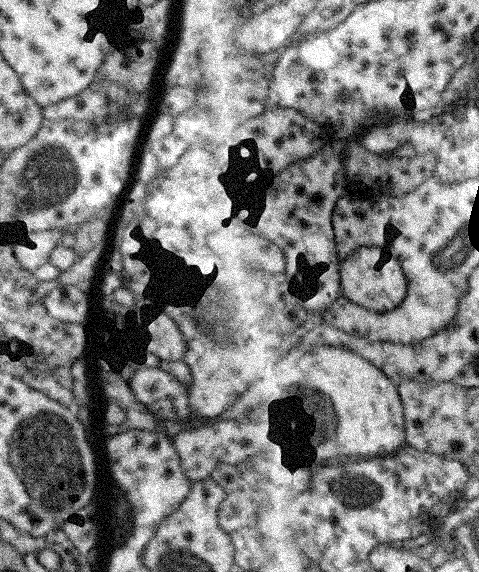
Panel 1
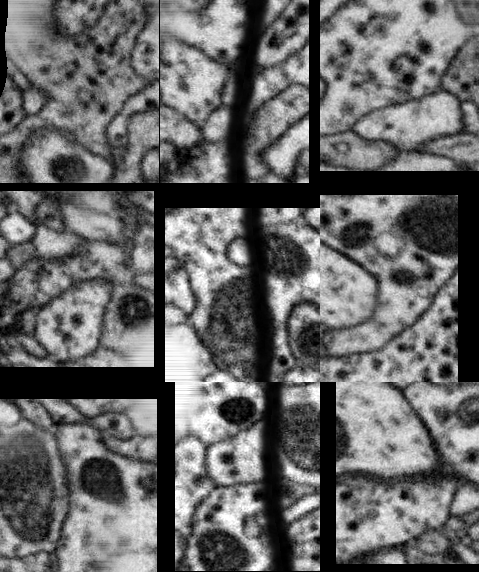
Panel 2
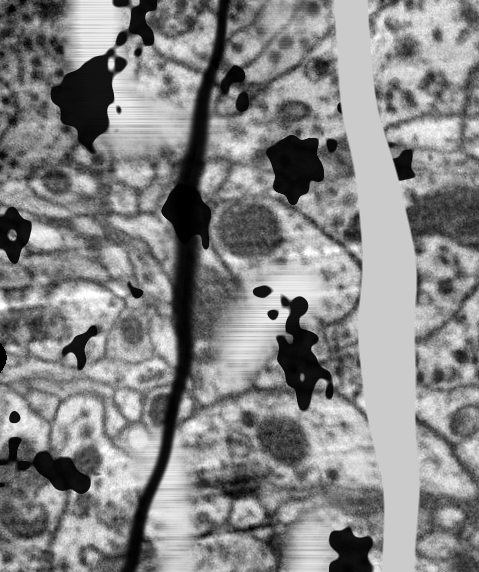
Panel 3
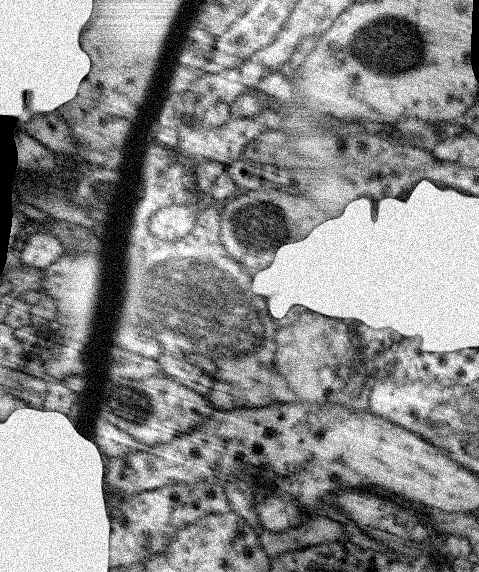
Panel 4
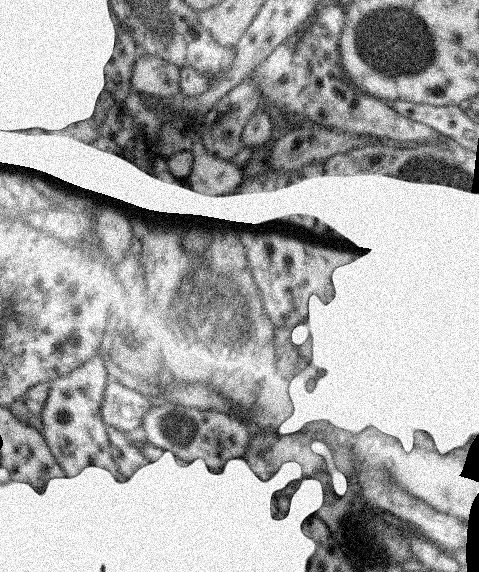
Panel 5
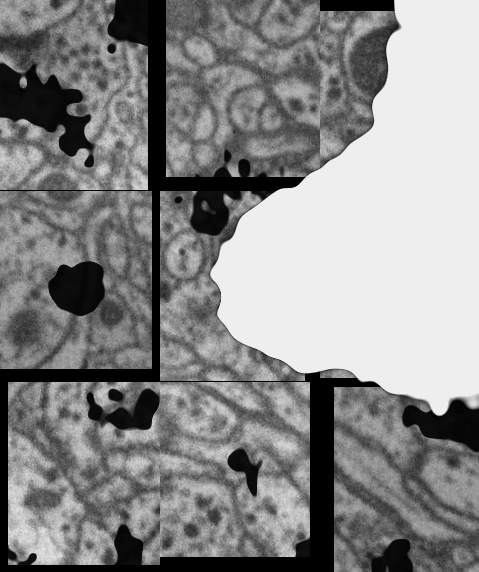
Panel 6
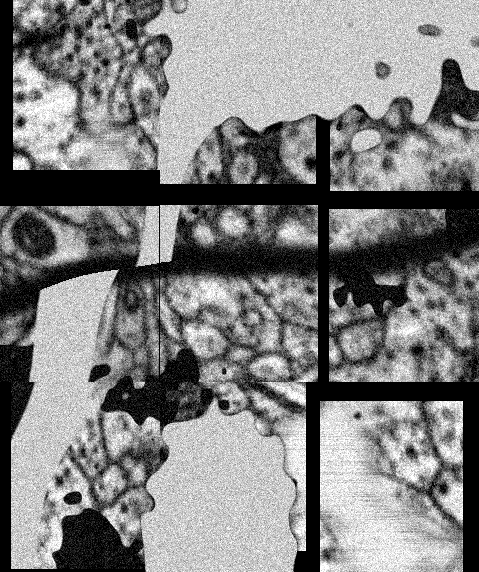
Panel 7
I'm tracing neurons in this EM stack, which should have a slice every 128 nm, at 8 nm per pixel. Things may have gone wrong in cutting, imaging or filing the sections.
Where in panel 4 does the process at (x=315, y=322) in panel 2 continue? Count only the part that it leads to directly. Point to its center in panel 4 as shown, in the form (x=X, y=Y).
(x=320, y=338)

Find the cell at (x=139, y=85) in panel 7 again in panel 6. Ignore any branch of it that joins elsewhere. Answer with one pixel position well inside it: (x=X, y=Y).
(x=179, y=105)

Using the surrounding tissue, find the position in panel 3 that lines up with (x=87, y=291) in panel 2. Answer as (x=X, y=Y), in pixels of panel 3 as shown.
(x=91, y=310)

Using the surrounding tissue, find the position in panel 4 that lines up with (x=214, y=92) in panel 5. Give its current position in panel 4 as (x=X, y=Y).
(x=197, y=72)

